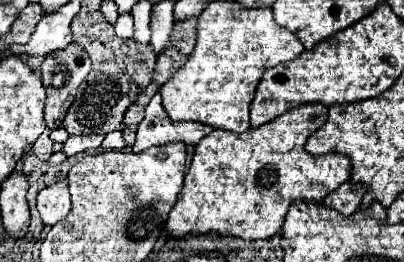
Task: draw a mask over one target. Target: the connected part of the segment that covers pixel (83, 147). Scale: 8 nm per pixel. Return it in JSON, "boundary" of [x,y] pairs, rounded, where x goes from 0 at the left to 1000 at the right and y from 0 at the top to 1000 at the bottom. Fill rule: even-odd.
{"boundary":[[[200,515],[200,523],[171,523],[156,546],[151,584],[161,584],[166,599],[181,599],[191,584],[210,584],[220,569],[240,569],[255,538],[255,515]]]}

